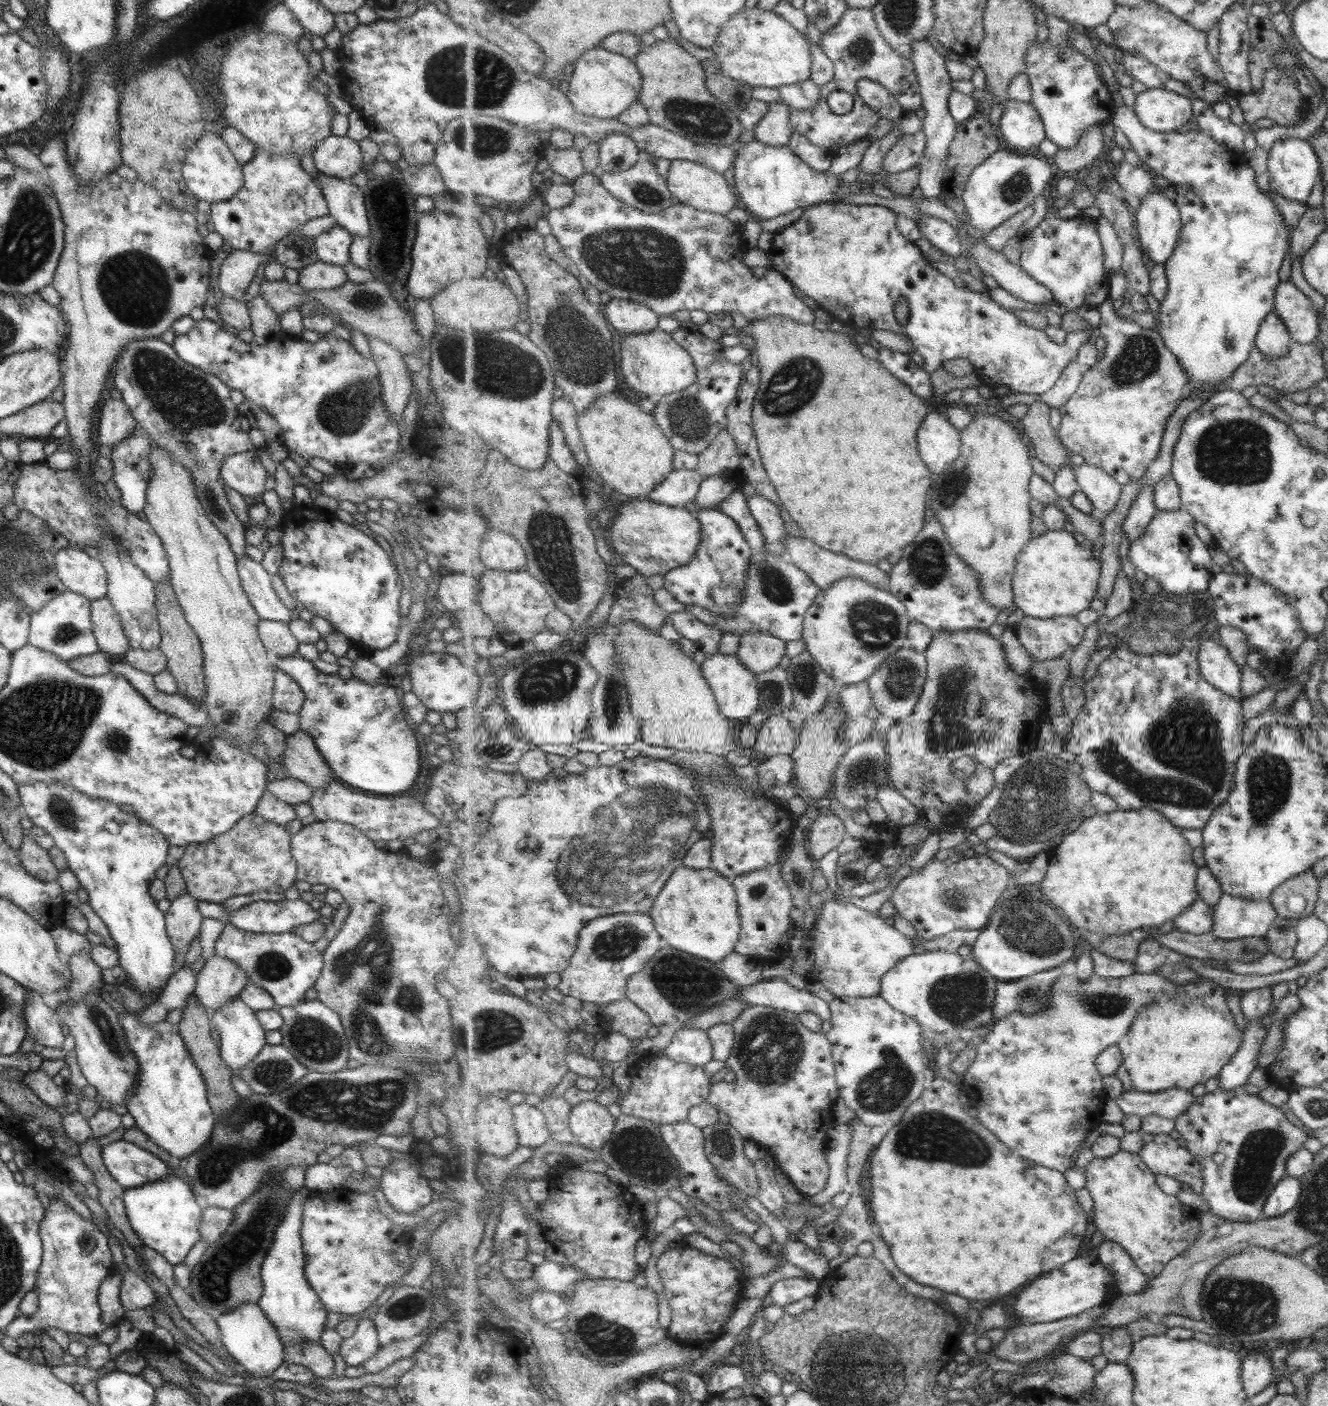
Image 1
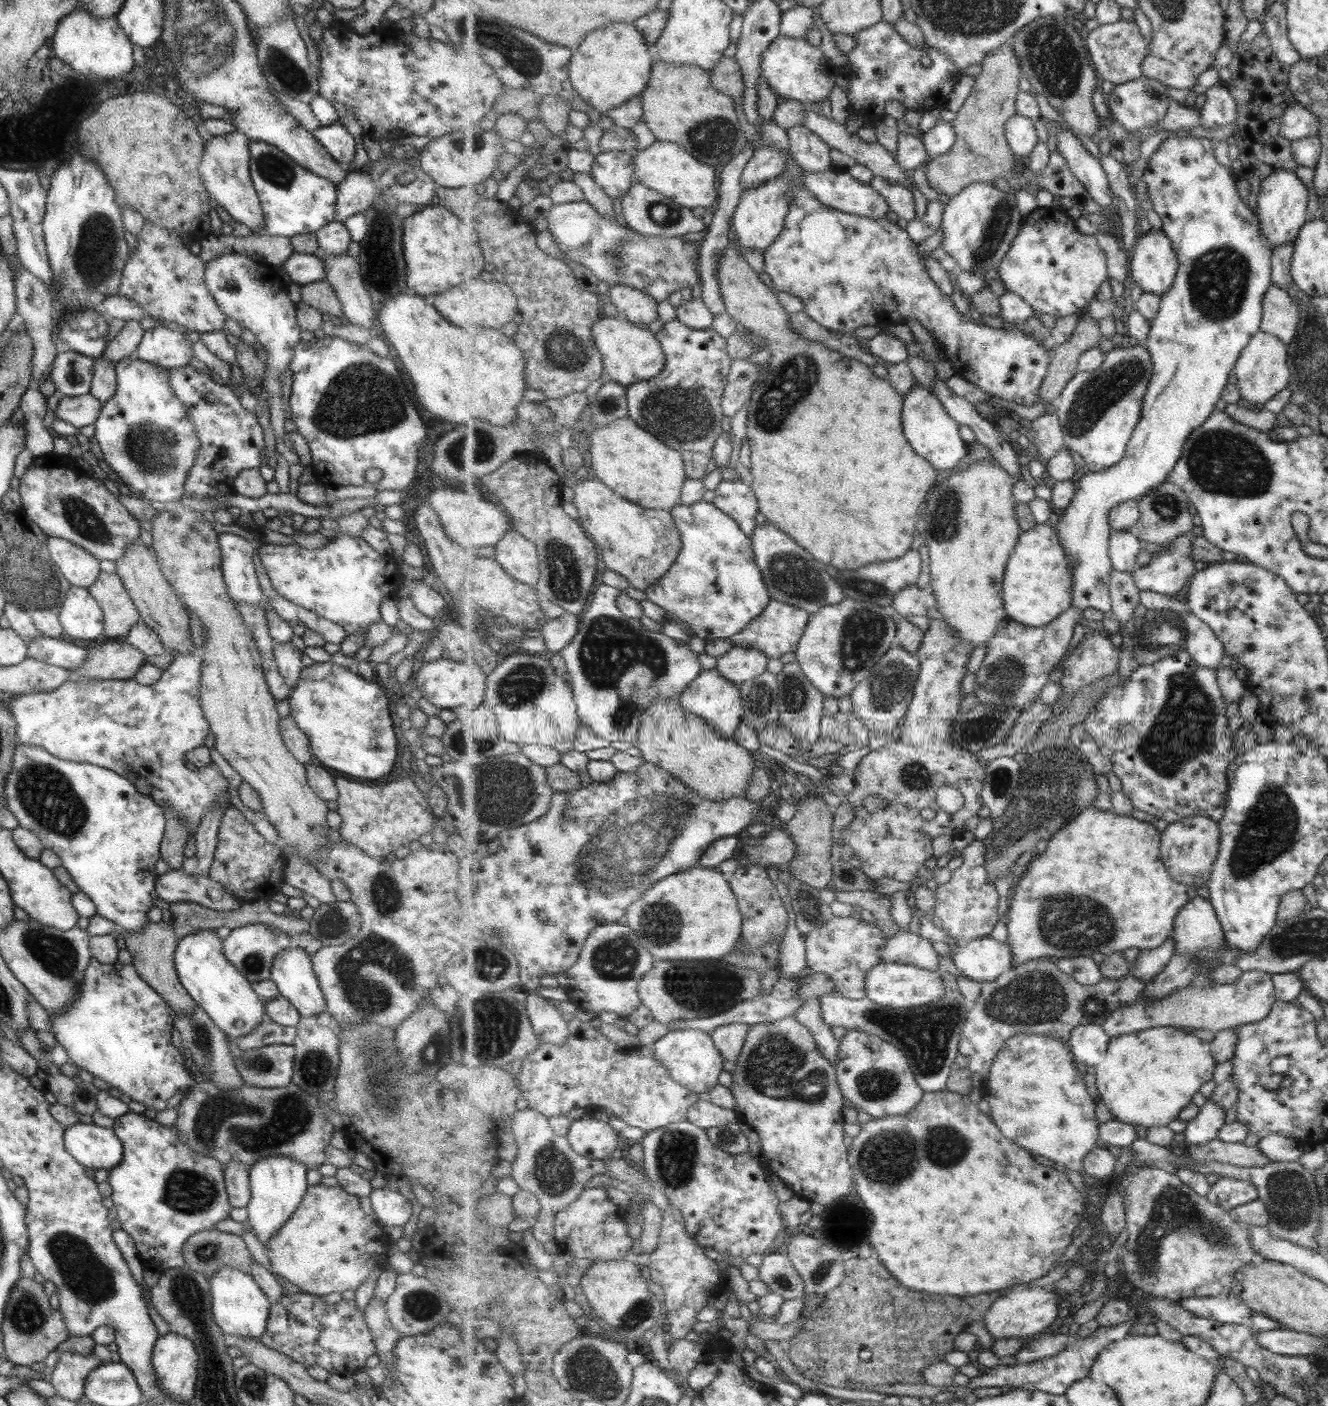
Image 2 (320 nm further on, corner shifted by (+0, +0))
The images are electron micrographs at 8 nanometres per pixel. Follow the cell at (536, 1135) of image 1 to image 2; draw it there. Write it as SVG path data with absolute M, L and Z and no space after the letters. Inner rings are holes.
M525 1108L518 1110L511 1118L511 1132L514 1135L518 1152L512 1167L512 1178L520 1190L528 1190L537 1195L542 1209L536 1214L536 1222L531 1223L534 1238L540 1243L556 1238L556 1217L570 1204L579 1200L586 1189L585 1184L595 1174L611 1174L601 1160L586 1158L571 1147L567 1137L557 1134L551 1126L550 1117L541 1111Z

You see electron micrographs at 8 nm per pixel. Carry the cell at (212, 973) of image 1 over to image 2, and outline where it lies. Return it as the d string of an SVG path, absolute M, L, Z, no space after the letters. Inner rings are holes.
M262 923L245 924L235 927L222 940L225 958L250 982L269 979L274 956L289 948L290 936L279 929L263 925Z

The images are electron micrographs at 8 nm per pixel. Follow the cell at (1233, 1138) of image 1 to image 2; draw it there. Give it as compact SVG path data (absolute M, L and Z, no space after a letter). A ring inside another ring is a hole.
M1221 1178L1211 1185L1207 1198L1224 1209L1233 1209L1237 1205L1253 1202L1258 1198L1254 1184L1238 1178Z

